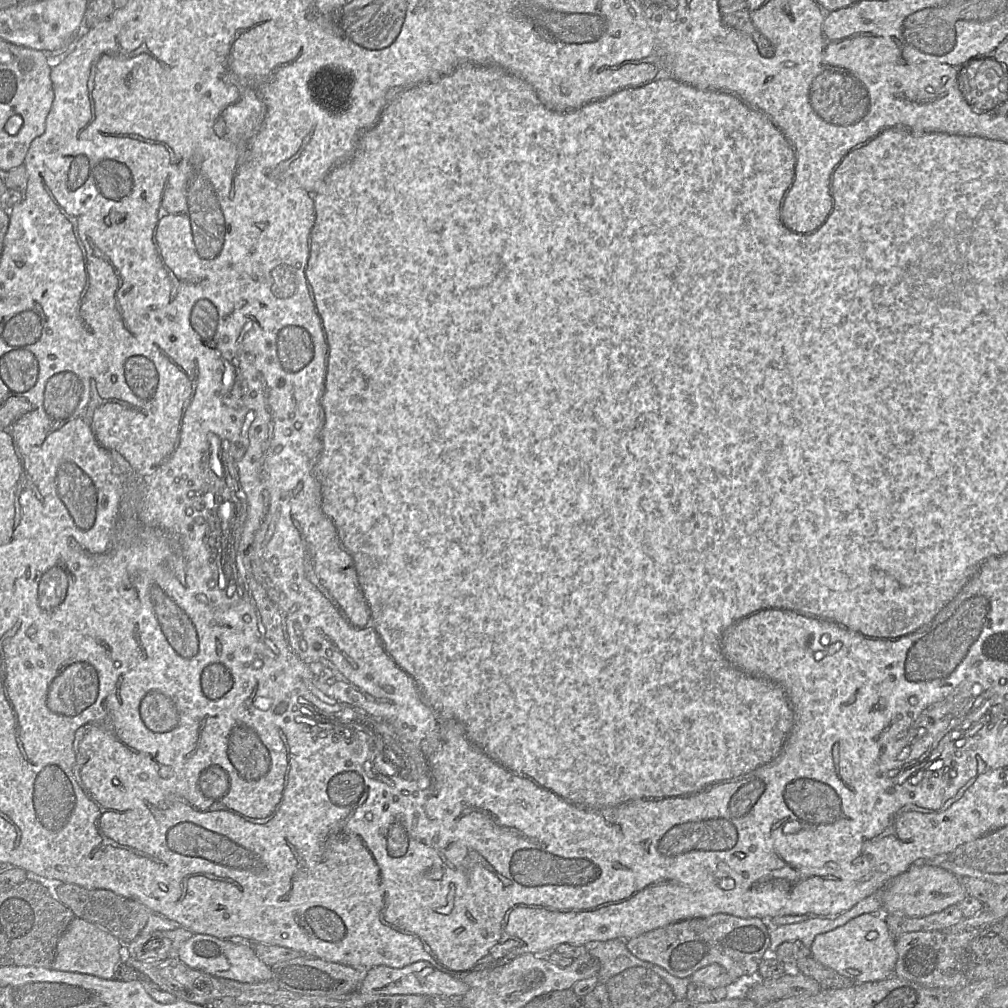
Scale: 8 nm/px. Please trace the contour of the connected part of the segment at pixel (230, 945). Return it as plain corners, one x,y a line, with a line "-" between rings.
193,934
180,947
177,958
192,969
241,983
265,982
272,977
271,968
256,956
246,941
224,940
207,934

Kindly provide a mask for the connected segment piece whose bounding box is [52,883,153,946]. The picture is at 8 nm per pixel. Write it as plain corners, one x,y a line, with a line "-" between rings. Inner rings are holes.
62,883
56,884
52,892
62,904
73,911
76,917
109,932
125,946
128,946
137,937
153,913
140,902
121,897
110,890
86,889
76,884

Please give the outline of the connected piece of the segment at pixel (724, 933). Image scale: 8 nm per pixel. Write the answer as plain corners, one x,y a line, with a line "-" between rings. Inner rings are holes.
725,913
675,922
627,940
627,948
635,957
658,965
678,978
691,977
699,969
717,963
724,967
729,975
736,980
733,989
738,984
756,979
758,966
766,955
769,945
770,936
766,919
741,918

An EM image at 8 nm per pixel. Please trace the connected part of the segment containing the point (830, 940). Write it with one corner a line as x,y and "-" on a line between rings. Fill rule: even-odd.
864,913
844,925
818,934
811,946
811,956
822,965
850,978
854,984
880,981
894,974
897,960
895,942
882,913

